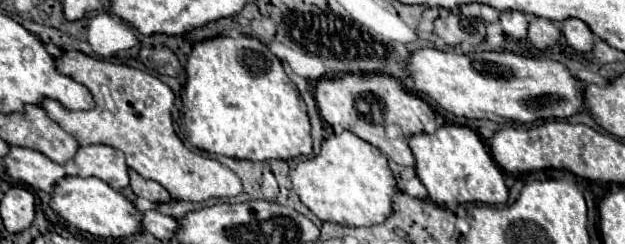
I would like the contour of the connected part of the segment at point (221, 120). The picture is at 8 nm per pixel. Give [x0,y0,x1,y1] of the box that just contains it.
[182,36,312,162]

